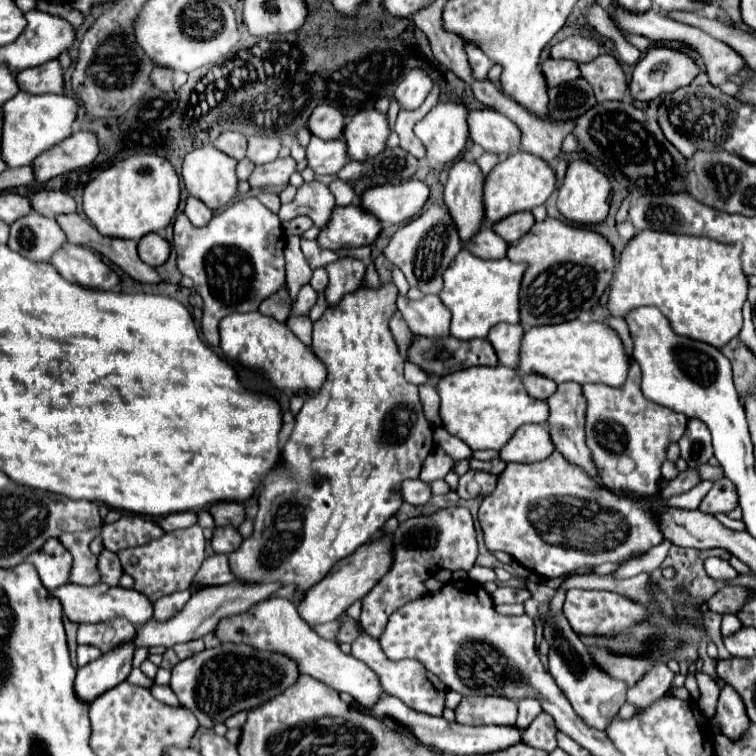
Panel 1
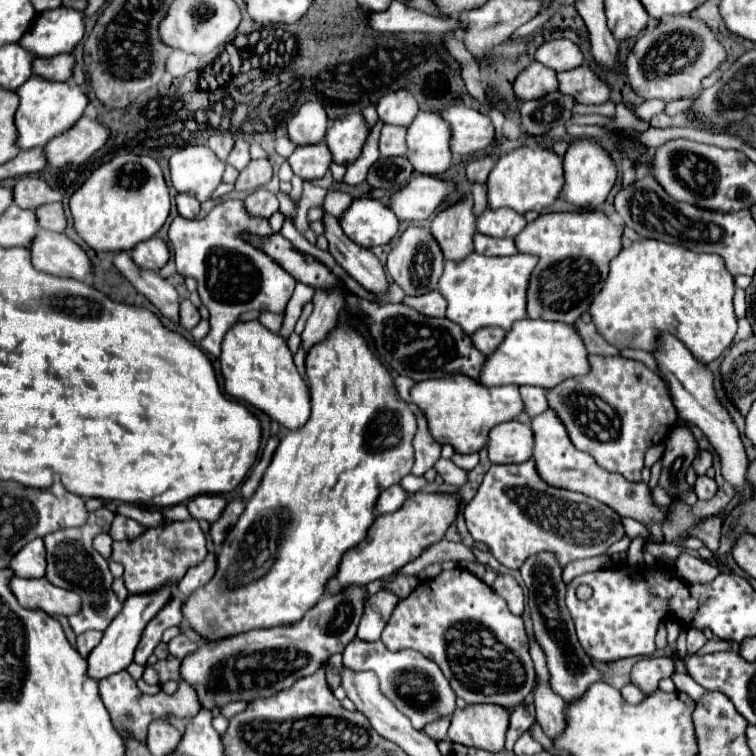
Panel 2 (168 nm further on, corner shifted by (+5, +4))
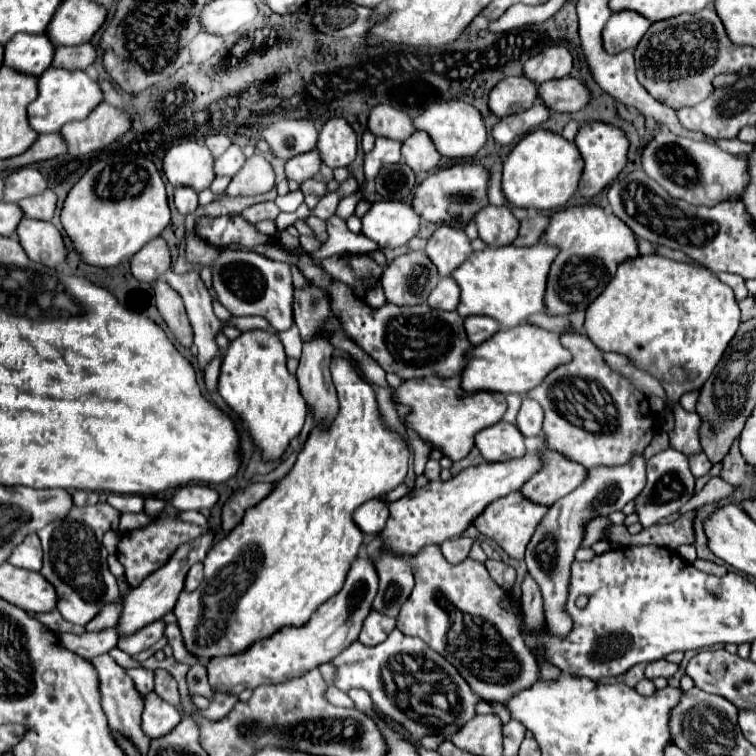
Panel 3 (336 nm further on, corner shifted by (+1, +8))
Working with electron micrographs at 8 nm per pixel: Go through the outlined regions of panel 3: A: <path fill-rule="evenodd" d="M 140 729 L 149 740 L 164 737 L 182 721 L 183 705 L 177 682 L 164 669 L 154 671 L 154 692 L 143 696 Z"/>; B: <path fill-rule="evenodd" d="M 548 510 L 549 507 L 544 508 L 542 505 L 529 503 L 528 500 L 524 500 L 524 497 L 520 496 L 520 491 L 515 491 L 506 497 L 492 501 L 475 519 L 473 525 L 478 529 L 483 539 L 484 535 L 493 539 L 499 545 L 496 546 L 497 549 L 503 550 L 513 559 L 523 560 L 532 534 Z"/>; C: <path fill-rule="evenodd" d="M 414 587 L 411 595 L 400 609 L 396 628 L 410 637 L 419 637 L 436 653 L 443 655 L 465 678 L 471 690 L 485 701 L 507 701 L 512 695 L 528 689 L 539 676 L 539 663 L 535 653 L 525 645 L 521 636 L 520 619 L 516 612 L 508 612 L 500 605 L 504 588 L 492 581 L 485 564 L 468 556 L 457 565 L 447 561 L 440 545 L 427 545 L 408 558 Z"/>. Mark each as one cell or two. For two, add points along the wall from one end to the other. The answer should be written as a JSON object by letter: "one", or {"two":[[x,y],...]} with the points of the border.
{"A":{"two":[[154,692],[168,703],[181,715]]},"B":"one","C":"one"}

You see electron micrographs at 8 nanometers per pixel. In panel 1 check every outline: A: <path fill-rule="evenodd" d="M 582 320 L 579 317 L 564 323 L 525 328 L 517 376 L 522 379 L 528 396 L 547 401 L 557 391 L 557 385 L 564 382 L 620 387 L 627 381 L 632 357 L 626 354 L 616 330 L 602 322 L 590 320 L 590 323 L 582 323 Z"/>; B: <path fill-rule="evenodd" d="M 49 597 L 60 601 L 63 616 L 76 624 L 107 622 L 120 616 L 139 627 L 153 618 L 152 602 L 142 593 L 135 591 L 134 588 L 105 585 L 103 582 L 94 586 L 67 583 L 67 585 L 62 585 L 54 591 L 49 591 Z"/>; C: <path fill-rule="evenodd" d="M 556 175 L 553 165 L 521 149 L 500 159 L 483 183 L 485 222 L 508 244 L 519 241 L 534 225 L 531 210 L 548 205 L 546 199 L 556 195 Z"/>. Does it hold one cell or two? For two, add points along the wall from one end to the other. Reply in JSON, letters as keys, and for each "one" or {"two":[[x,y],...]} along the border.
{"A":{"two":[[522,379],[529,373],[536,373],[550,378],[557,384]]},"B":"one","C":{"two":[[530,212],[527,210],[512,212],[490,225]]}}

